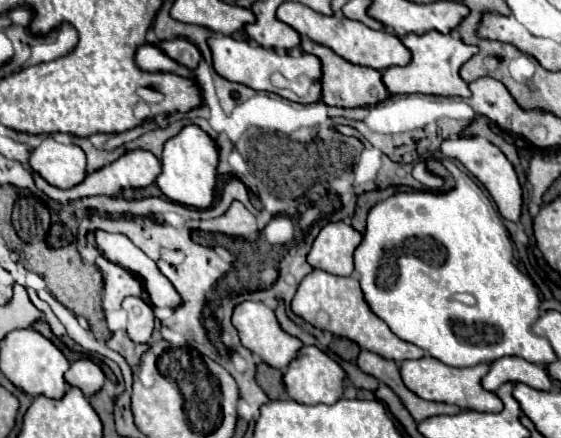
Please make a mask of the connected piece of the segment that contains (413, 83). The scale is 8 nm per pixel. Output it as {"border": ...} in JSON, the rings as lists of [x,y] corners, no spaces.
{"border":[[[428,31],[424,35],[410,33],[402,43],[412,51],[412,61],[406,67],[390,67],[384,71],[384,85],[390,93],[424,93],[442,97],[470,97],[468,83],[460,77],[460,67],[478,53],[476,45],[466,45],[458,35],[444,35],[440,31]]]}

